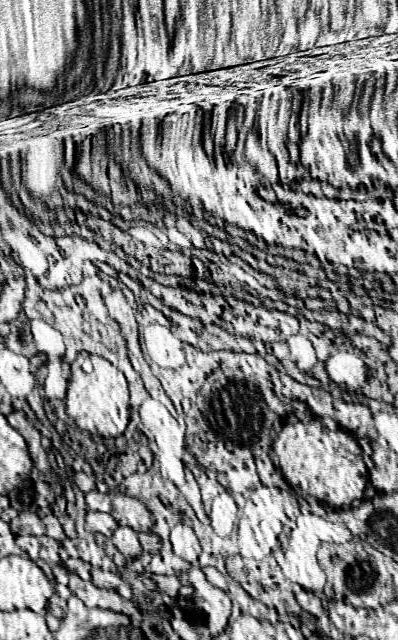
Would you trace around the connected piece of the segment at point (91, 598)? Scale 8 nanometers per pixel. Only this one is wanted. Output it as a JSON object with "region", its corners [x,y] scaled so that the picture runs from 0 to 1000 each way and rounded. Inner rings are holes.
{"region":[[[166,891],[151,894],[151,903],[161,903],[171,919],[224,950],[276,952],[286,956],[322,959],[322,963],[337,963],[347,956],[347,947],[337,941],[312,938],[286,922],[246,922],[231,909],[206,909],[191,897],[176,897]]]}

